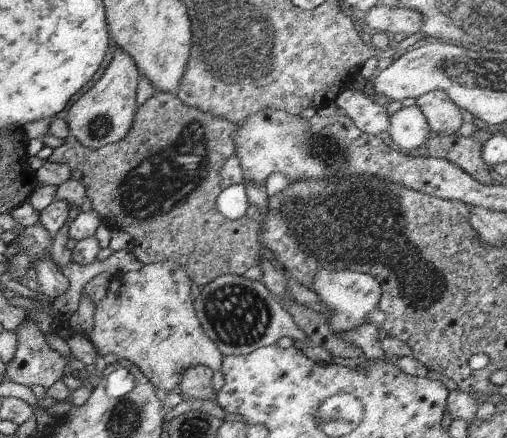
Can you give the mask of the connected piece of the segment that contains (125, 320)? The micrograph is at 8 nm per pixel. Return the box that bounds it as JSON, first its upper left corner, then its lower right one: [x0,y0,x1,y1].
[91,260,224,396]

